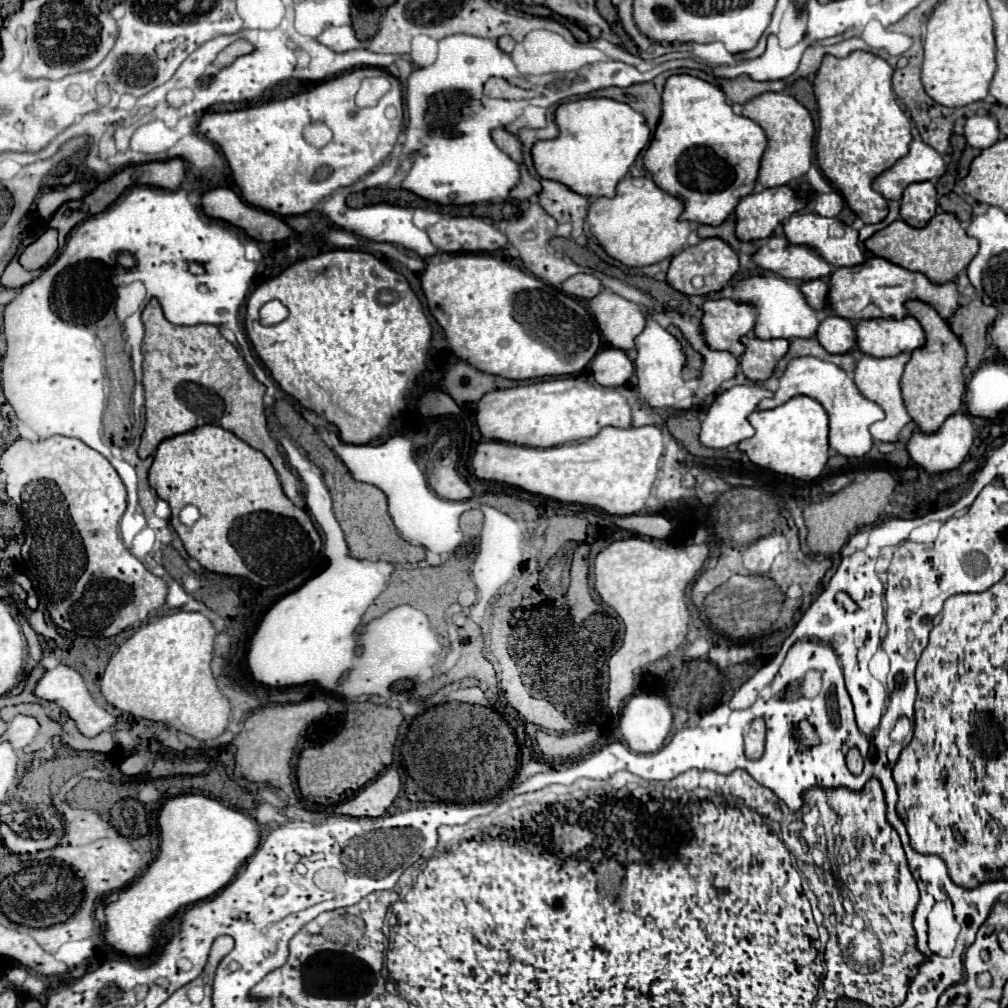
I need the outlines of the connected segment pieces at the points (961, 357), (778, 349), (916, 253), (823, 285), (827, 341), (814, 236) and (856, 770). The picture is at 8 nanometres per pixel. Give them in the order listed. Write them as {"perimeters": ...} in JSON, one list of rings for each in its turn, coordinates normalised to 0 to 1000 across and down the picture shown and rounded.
{"perimeters":[[[[900,298],[898,306],[916,323],[918,341],[914,345],[906,347],[904,357],[898,361],[898,369],[894,375],[896,397],[898,397],[902,413],[908,417],[908,421],[916,429],[930,429],[930,425],[936,421],[938,413],[951,409],[955,403],[957,345],[955,345],[953,337],[949,335],[949,331],[945,331],[945,327],[941,325],[939,317],[936,317],[926,304],[918,302],[914,298]]],[[[737,333],[735,339],[741,345],[739,351],[735,353],[735,367],[747,379],[761,377],[767,371],[767,367],[771,363],[771,357],[783,345],[783,339],[777,337],[777,335],[753,337],[753,335]]],[[[941,210],[928,212],[916,226],[906,226],[906,224],[898,222],[896,218],[888,218],[880,226],[876,226],[876,228],[868,230],[864,236],[860,236],[856,240],[856,244],[862,250],[866,250],[868,254],[874,254],[900,268],[918,272],[928,282],[938,282],[938,280],[949,278],[951,270],[957,268],[959,262],[969,252],[969,238],[961,236],[957,232],[953,220],[949,218],[949,214],[941,212]]],[[[814,276],[801,278],[801,280],[795,282],[795,290],[797,290],[797,294],[799,294],[799,298],[805,306],[814,308],[814,306],[818,306],[818,296],[822,292],[822,282]]],[[[822,312],[811,325],[811,337],[813,341],[824,349],[824,351],[836,351],[842,349],[848,343],[848,325],[842,317]]],[[[801,210],[801,212],[787,212],[785,216],[781,216],[777,220],[777,230],[783,242],[789,244],[801,244],[807,250],[811,250],[820,262],[832,266],[832,264],[850,264],[858,260],[856,248],[852,244],[852,236],[850,236],[850,228],[846,228],[844,224],[836,222],[830,216],[818,216],[813,214],[809,210]]],[[[844,742],[842,748],[840,748],[840,760],[846,768],[854,768],[854,762],[856,762],[856,756],[854,756],[854,748],[850,742]]]]}

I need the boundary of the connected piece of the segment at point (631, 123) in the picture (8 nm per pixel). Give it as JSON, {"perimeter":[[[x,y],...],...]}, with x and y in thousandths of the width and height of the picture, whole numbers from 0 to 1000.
{"perimeter":[[[576,97],[568,101],[561,101],[551,109],[551,123],[555,127],[553,137],[549,139],[535,139],[527,153],[531,169],[537,177],[545,179],[557,179],[559,183],[564,183],[568,190],[576,190],[576,194],[610,194],[610,187],[614,179],[622,173],[624,165],[630,161],[636,147],[642,145],[646,131],[640,123],[640,117],[630,111],[624,103],[606,99],[606,97]]]}

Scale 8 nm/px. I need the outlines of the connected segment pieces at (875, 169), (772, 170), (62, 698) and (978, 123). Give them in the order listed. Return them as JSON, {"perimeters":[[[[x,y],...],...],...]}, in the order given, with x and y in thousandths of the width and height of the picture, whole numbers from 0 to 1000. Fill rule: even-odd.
{"perimeters":[[[[850,50],[838,58],[820,54],[807,81],[813,105],[813,167],[858,222],[880,214],[880,198],[864,187],[866,177],[896,157],[904,141],[904,119],[888,101],[884,75],[886,67],[876,58]]],[[[759,91],[737,105],[737,115],[751,121],[761,133],[761,149],[757,153],[751,177],[757,187],[779,185],[801,173],[807,157],[809,125],[803,109],[797,103],[793,103],[785,93],[779,91]]],[[[59,659],[57,663],[45,667],[45,671],[39,675],[39,679],[35,683],[35,690],[43,692],[43,694],[57,696],[63,704],[66,704],[66,708],[76,716],[76,722],[78,722],[78,726],[82,730],[96,730],[102,724],[108,724],[116,716],[114,710],[110,710],[104,702],[100,702],[100,700],[94,698],[94,694],[88,688],[82,673],[78,671],[78,667],[72,665],[72,663],[68,663],[68,661],[63,661],[63,659]]],[[[967,113],[961,115],[957,121],[957,139],[965,147],[981,147],[991,139],[991,125],[989,119],[981,113]]]]}

